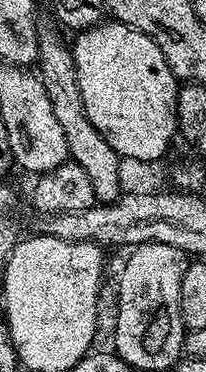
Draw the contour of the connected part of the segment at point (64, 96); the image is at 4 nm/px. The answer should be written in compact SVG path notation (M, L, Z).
M42 30L38 34L37 73L41 78L44 90L47 91L51 107L54 108L55 119L58 120L59 127L63 130L64 139L67 140L70 158L87 172L87 177L91 181L94 200L100 204L113 204L122 194L118 173L120 157L111 145L99 135L99 131L95 130L94 124L91 123L86 112L83 111L82 95L79 93L72 48L66 42L65 44L61 43L60 37L53 31Z

